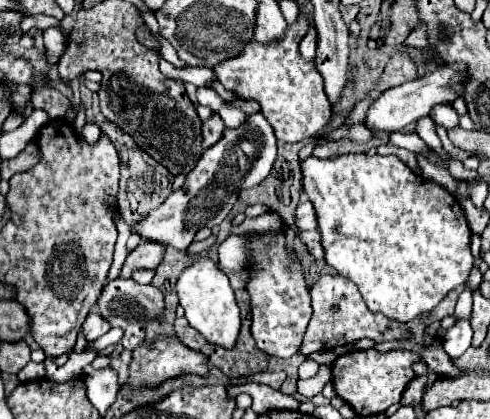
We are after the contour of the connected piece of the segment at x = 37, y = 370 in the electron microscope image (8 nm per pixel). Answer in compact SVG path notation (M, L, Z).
M29 363L19 375L19 381L33 381L33 379L39 379L39 377L45 377L45 367L43 363Z

